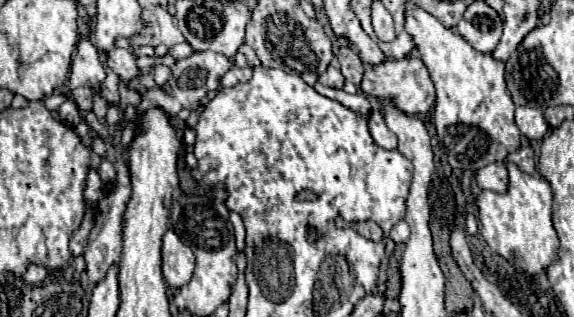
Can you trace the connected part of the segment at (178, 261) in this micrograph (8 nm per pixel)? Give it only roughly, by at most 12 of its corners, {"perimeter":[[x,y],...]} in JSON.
{"perimeter":[[174,230],[162,240],[162,274],[172,288],[188,284],[194,252]]}

